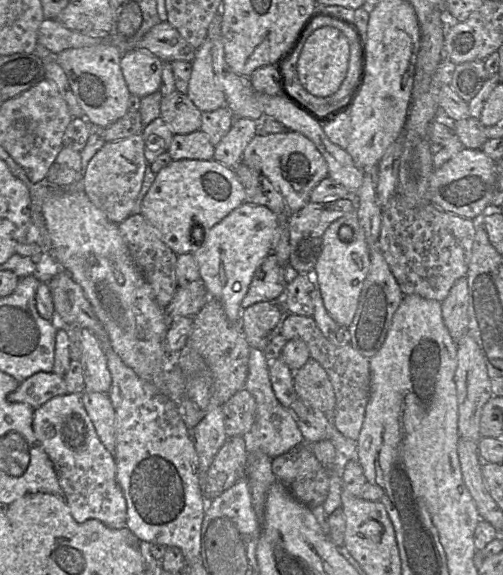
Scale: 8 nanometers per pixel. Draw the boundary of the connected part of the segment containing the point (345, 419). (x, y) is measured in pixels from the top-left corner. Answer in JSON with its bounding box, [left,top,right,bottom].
[281,313,370,441]

